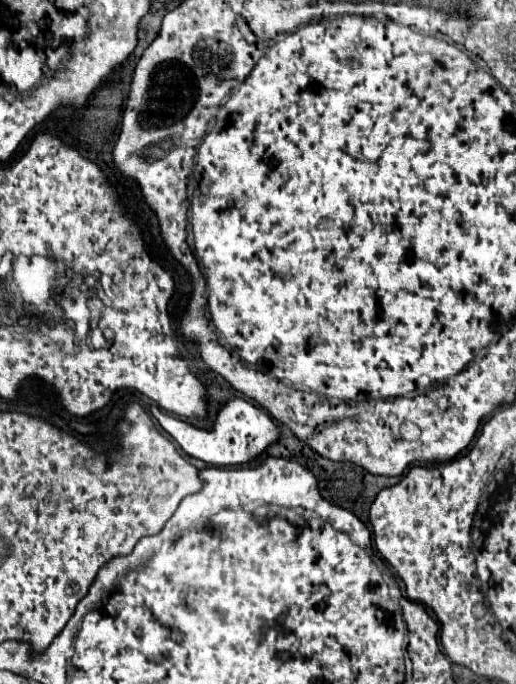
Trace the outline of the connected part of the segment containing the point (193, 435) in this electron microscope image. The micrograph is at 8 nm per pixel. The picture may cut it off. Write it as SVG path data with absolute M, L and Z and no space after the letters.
M243 398L227 400L219 408L215 424L211 428L199 428L185 420L171 418L156 405L150 406L149 412L161 424L161 428L177 440L177 444L183 448L185 454L215 466L229 466L229 464L235 466L235 464L249 462L279 438L279 428L275 426L275 422L263 410L259 410L257 406L253 406Z

